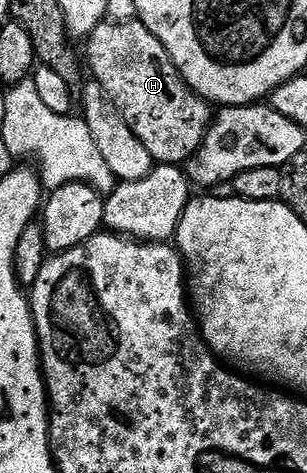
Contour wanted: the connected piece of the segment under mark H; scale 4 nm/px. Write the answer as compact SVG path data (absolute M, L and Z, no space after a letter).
M136 18L98 24L85 44L85 64L95 75L94 83L103 87L155 163L186 165L211 127L213 112L206 100L188 88L161 41Z

